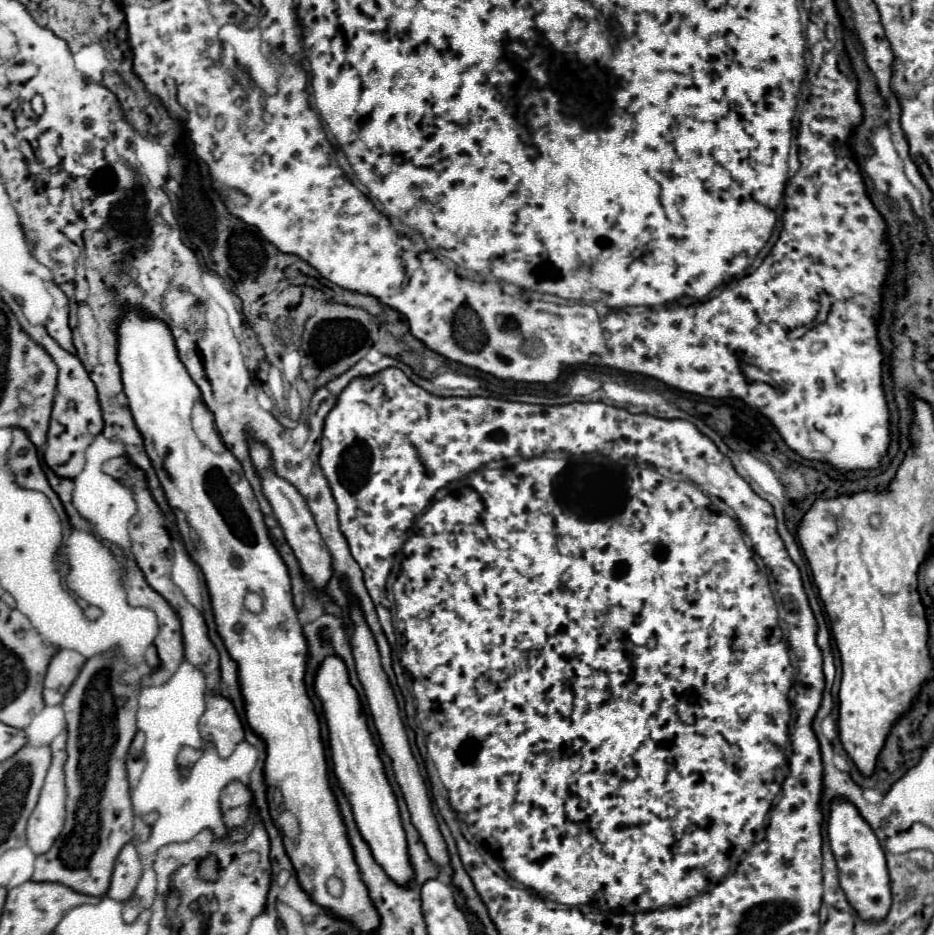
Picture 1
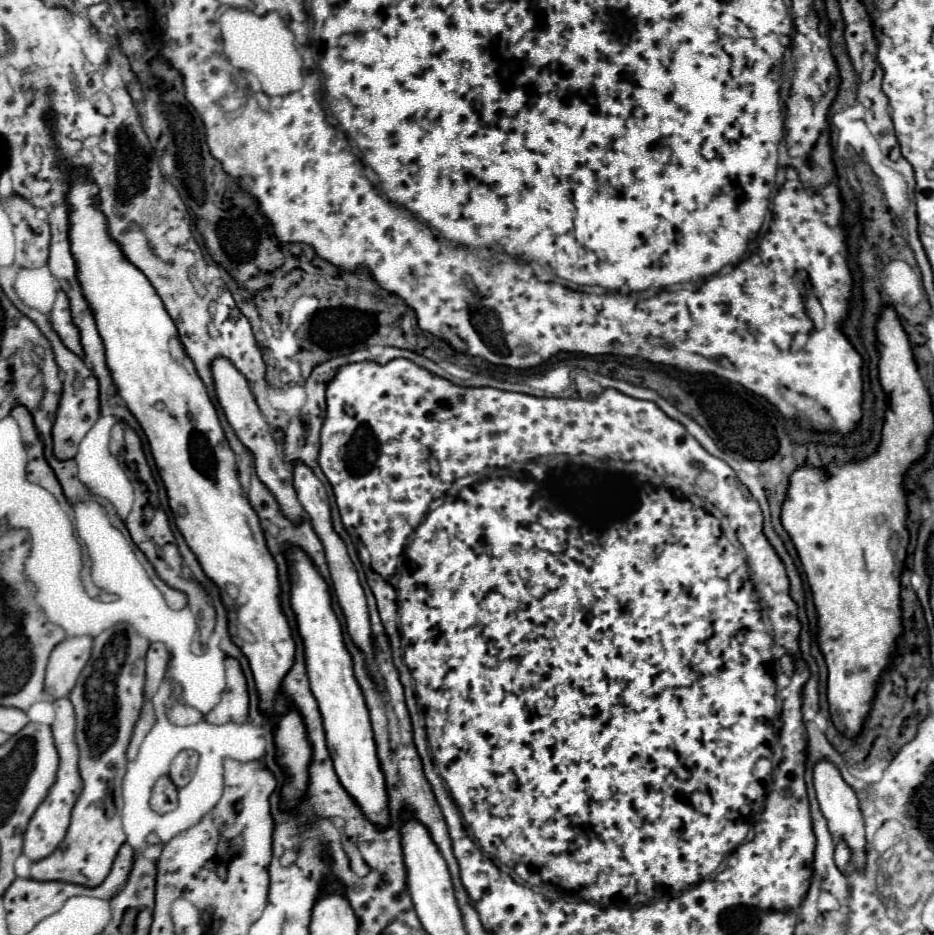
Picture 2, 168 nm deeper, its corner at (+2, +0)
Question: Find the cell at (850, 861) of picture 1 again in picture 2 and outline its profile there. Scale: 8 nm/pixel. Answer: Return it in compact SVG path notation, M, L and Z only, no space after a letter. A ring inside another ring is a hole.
M819 759L813 767L813 783L815 783L815 791L817 791L817 799L821 805L823 815L829 821L829 831L833 833L835 839L845 839L847 845L853 851L853 863L855 869L863 869L865 865L865 823L861 817L861 809L859 809L859 801L855 791L845 783L845 779L841 777L839 769L835 763L831 763L829 759Z

